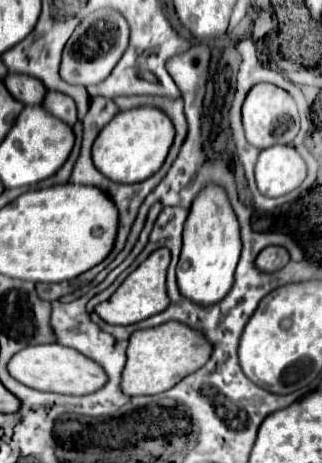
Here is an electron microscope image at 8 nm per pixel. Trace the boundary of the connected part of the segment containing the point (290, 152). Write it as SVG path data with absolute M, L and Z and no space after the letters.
M274 145L260 153L256 163L258 191L266 197L282 197L306 179L306 163L294 147Z

